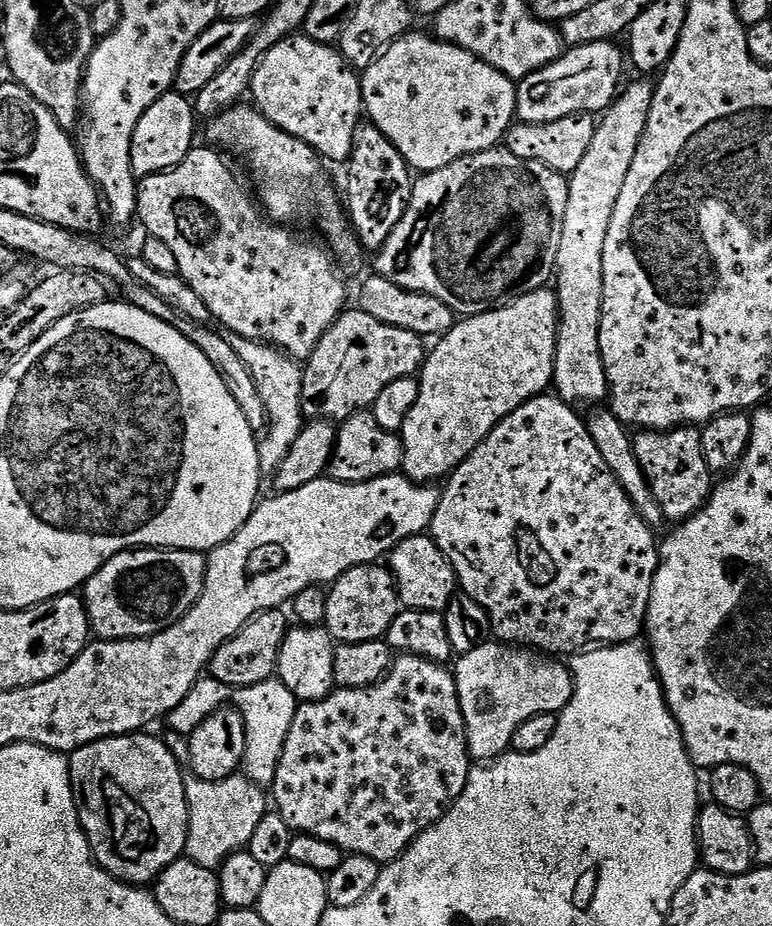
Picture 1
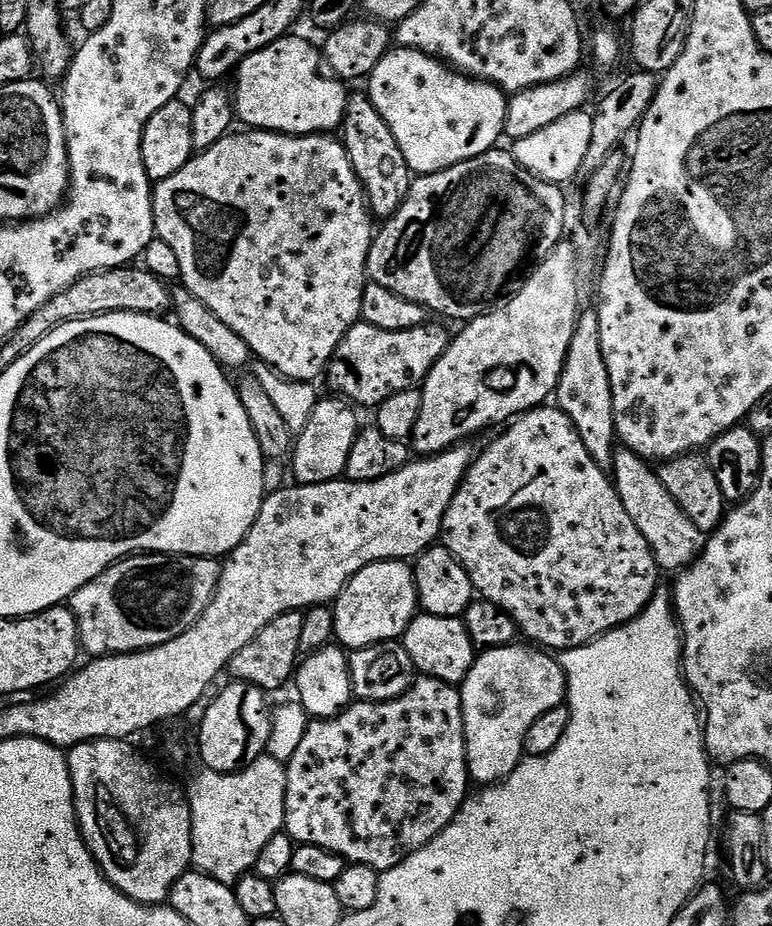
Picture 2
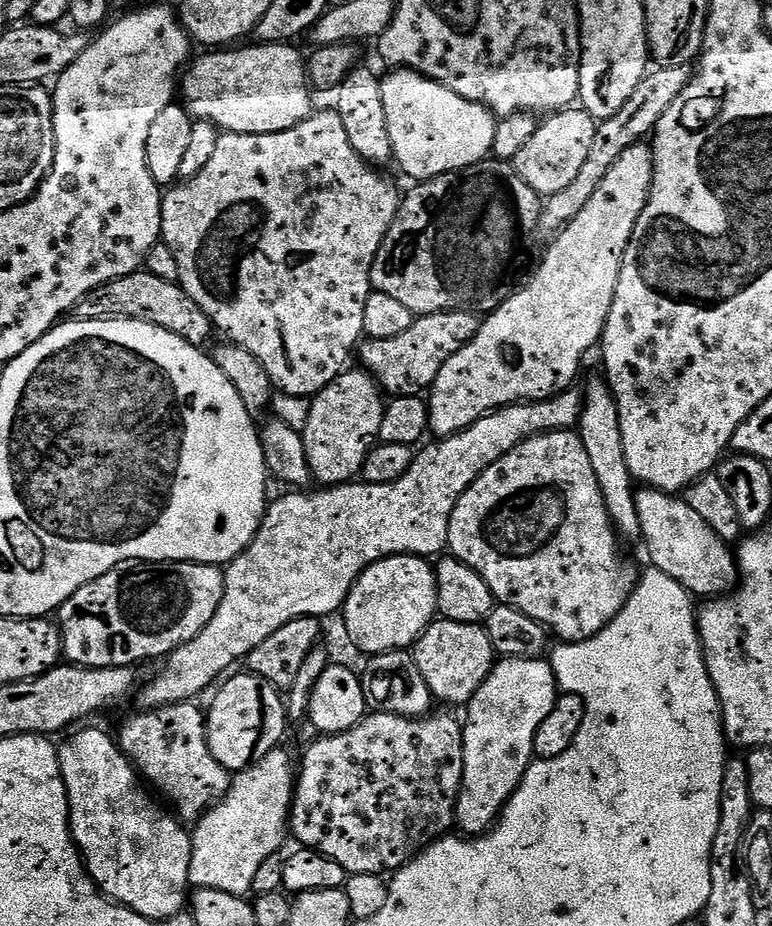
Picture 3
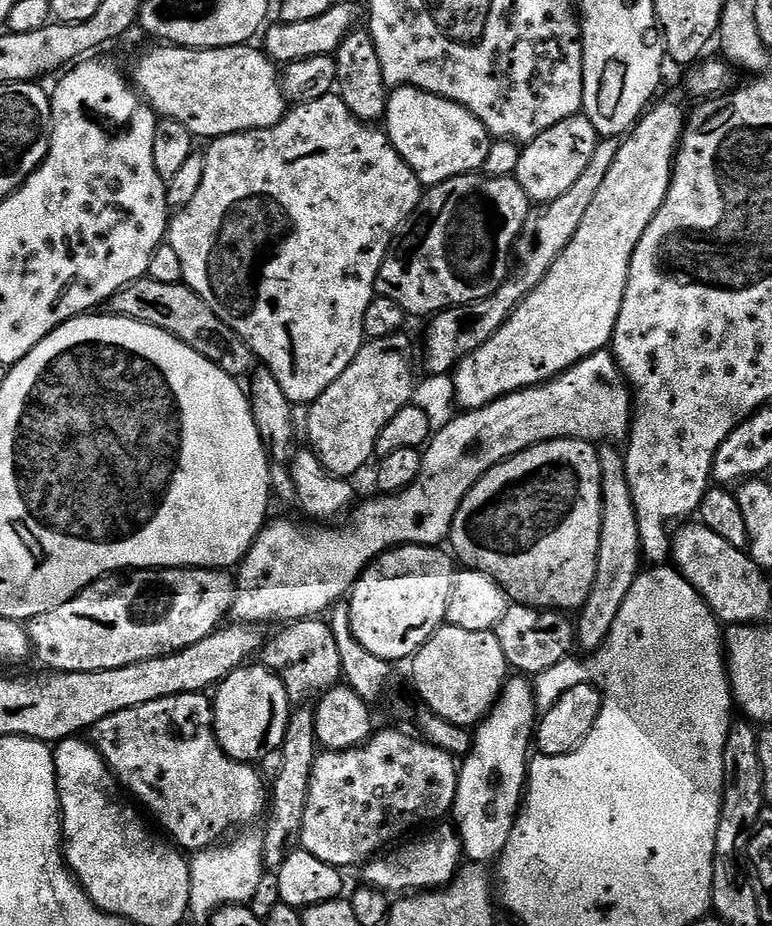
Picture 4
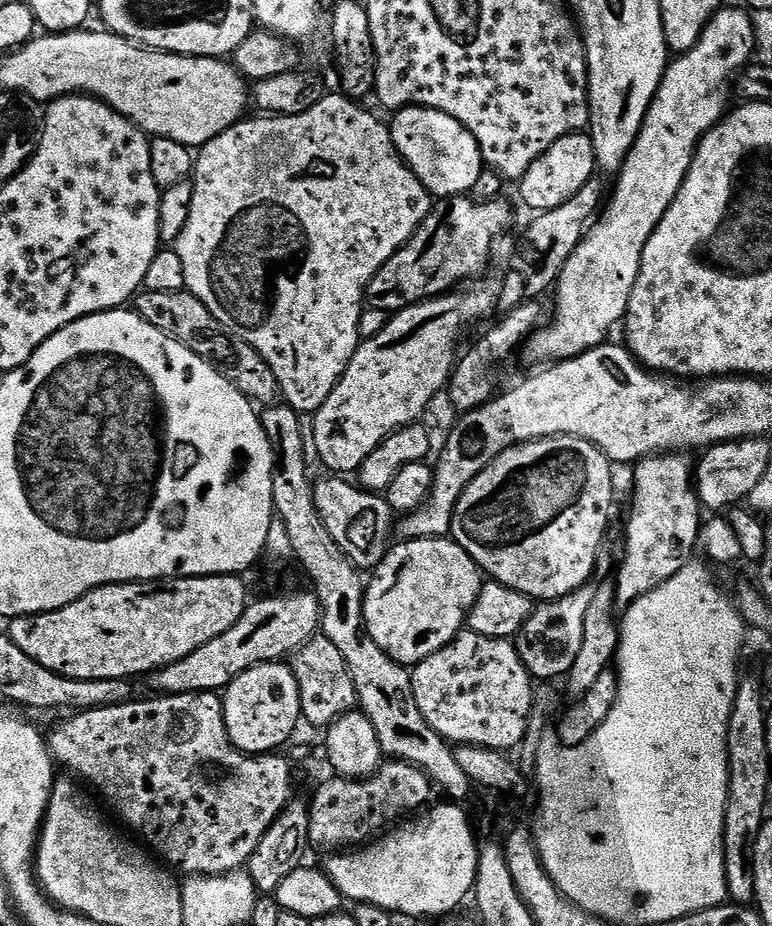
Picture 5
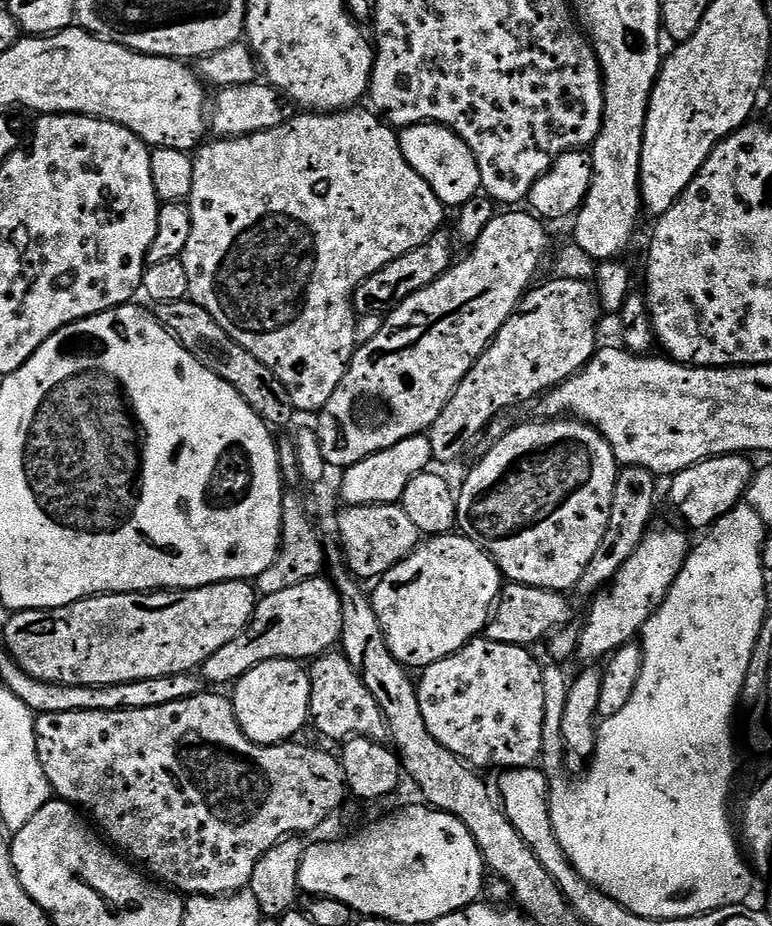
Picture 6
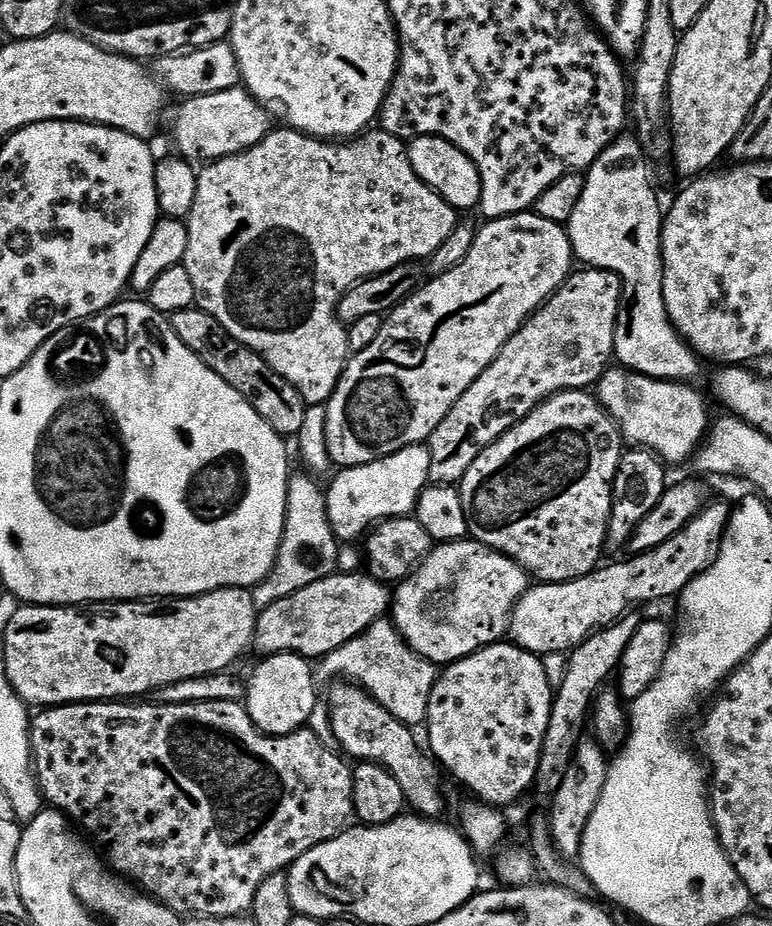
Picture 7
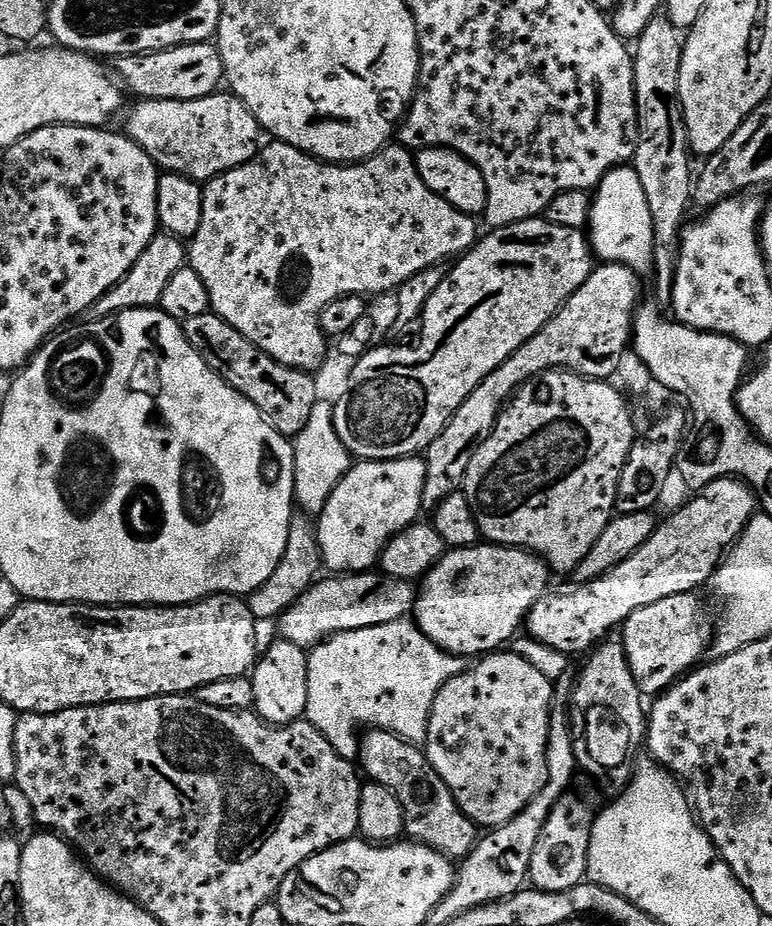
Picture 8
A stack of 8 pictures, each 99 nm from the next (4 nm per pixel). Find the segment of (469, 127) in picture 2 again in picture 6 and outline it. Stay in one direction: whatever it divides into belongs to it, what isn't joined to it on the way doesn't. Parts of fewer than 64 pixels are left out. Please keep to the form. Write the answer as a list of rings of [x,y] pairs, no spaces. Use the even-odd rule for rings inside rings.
[[[415,124],[399,133],[402,154],[406,162],[434,190],[434,194],[449,209],[459,209],[481,191],[478,162],[470,146],[456,132],[441,124]]]

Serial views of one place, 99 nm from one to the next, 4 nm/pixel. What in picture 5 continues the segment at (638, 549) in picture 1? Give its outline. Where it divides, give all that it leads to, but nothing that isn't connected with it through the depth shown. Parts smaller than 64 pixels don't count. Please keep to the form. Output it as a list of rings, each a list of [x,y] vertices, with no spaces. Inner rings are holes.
[[[552,436],[549,440],[532,440],[529,444],[514,446],[498,454],[498,458],[494,458],[494,462],[490,462],[490,466],[486,466],[486,470],[482,470],[482,474],[478,474],[478,478],[474,478],[470,486],[466,486],[454,510],[451,539],[455,540],[458,546],[462,546],[462,550],[466,550],[470,558],[474,558],[474,562],[488,580],[497,580],[510,590],[518,590],[522,594],[531,596],[533,601],[557,600],[566,594],[577,592],[593,579],[592,572],[597,571],[596,559],[600,553],[600,547],[609,535],[608,519],[612,516],[612,471],[614,468],[608,457],[602,455],[590,442],[575,440],[572,436]]]

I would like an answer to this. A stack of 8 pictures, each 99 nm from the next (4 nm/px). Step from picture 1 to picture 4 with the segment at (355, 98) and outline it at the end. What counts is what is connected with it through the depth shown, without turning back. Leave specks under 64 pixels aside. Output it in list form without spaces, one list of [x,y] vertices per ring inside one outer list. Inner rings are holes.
[[[242,44],[233,48],[177,48],[175,46],[156,46],[153,52],[146,53],[137,62],[136,69],[130,72],[130,80],[136,91],[140,93],[144,103],[156,113],[157,117],[180,122],[182,126],[186,126],[186,130],[192,132],[193,137],[200,138],[200,136],[208,136],[207,138],[219,138],[229,136],[230,134],[238,134],[239,132],[269,128],[270,126],[274,126],[279,120],[284,119],[286,115],[284,91],[280,89],[277,65],[268,56],[264,55],[259,47],[252,47],[256,46],[245,46]]]

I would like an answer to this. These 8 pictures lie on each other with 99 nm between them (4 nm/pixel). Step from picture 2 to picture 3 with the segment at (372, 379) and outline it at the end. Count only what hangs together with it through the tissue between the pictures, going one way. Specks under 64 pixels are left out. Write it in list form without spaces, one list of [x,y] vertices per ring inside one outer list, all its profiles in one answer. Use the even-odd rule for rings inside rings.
[[[466,310],[418,316],[413,319],[410,330],[398,334],[398,338],[365,339],[359,345],[358,360],[360,356],[363,371],[373,376],[389,397],[418,396],[431,389],[438,378],[438,370],[442,370],[442,366],[446,366],[446,362],[474,338],[474,334],[478,334],[481,323],[479,315]]]

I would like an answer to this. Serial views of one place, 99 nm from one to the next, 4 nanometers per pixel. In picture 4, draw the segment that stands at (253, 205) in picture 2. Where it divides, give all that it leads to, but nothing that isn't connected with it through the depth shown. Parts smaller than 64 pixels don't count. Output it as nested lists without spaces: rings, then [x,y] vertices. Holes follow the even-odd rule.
[[[337,94],[295,105],[284,119],[269,128],[222,136],[209,144],[212,145],[208,152],[203,153],[205,172],[198,192],[188,205],[181,207],[169,219],[166,242],[174,246],[178,259],[182,261],[183,283],[194,290],[194,294],[198,294],[198,298],[202,298],[202,302],[206,302],[206,306],[210,306],[210,310],[214,310],[214,314],[218,314],[218,318],[222,318],[222,322],[226,322],[226,326],[230,326],[230,330],[234,330],[234,334],[238,334],[238,338],[246,342],[246,346],[250,346],[257,361],[268,368],[274,378],[278,378],[288,400],[293,404],[310,406],[339,378],[342,370],[346,370],[346,366],[354,362],[366,343],[364,319],[370,302],[376,296],[376,275],[397,232],[408,215],[420,205],[421,182],[414,170],[410,170],[410,166],[398,154],[387,135],[381,129],[379,132],[376,126],[356,120]]]

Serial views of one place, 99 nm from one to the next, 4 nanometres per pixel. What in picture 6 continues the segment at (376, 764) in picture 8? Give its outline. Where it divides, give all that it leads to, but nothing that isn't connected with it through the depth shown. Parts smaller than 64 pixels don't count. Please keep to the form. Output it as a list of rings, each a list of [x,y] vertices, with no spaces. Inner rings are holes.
[[[333,650],[316,657],[308,668],[310,678],[310,717],[311,727],[316,727],[328,740],[343,742],[353,736],[370,738],[381,742],[389,739],[388,723],[374,700],[374,694],[366,690],[360,673],[350,666],[343,651]]]

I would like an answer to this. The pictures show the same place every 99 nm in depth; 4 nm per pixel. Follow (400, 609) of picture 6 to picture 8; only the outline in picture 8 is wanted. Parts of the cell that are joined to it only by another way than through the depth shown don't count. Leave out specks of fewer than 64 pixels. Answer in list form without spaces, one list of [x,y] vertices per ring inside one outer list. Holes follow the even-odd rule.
[[[477,542],[471,548],[445,551],[419,581],[414,623],[442,650],[455,656],[479,658],[503,649],[519,628],[521,631],[528,612],[549,591],[548,576],[548,565],[522,548]]]

